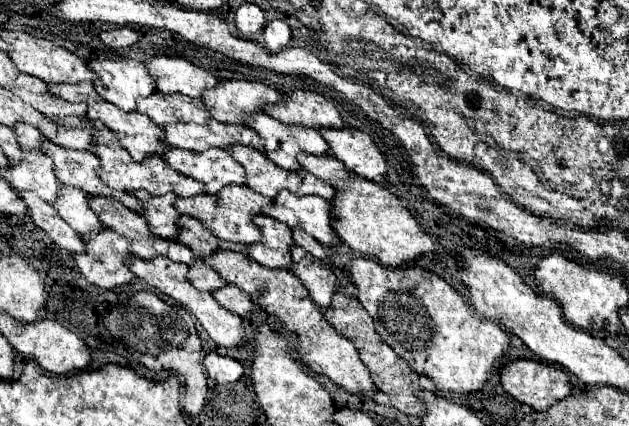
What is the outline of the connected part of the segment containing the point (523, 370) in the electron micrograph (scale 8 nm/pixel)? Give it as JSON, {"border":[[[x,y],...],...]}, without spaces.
{"border":[[[518,359],[502,367],[500,371],[502,387],[520,403],[532,409],[548,409],[556,401],[572,395],[572,383],[568,375],[542,361]]]}

